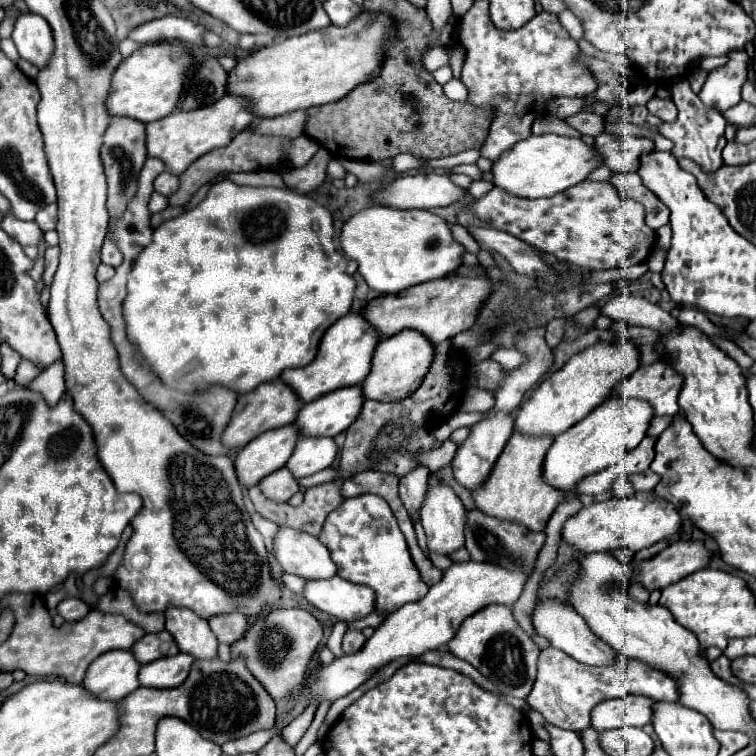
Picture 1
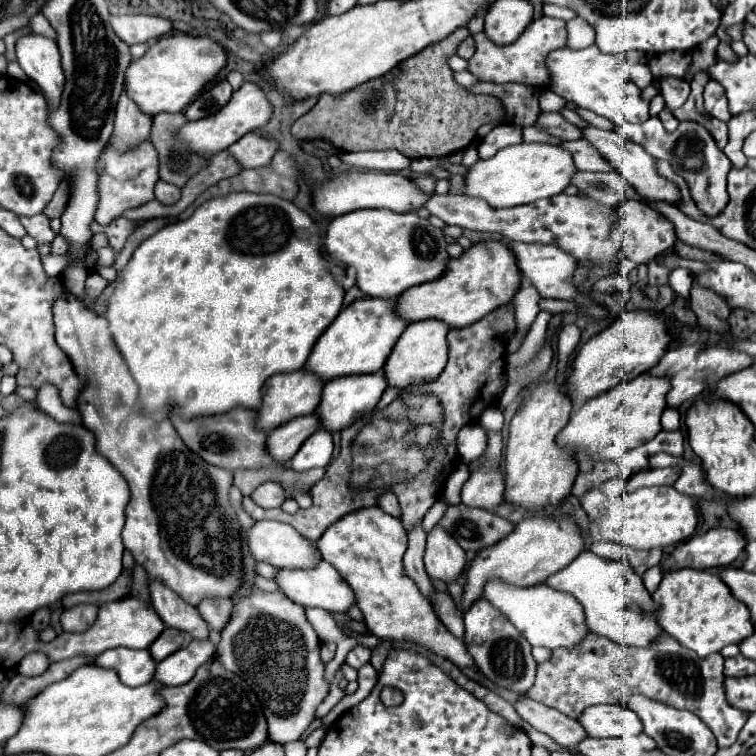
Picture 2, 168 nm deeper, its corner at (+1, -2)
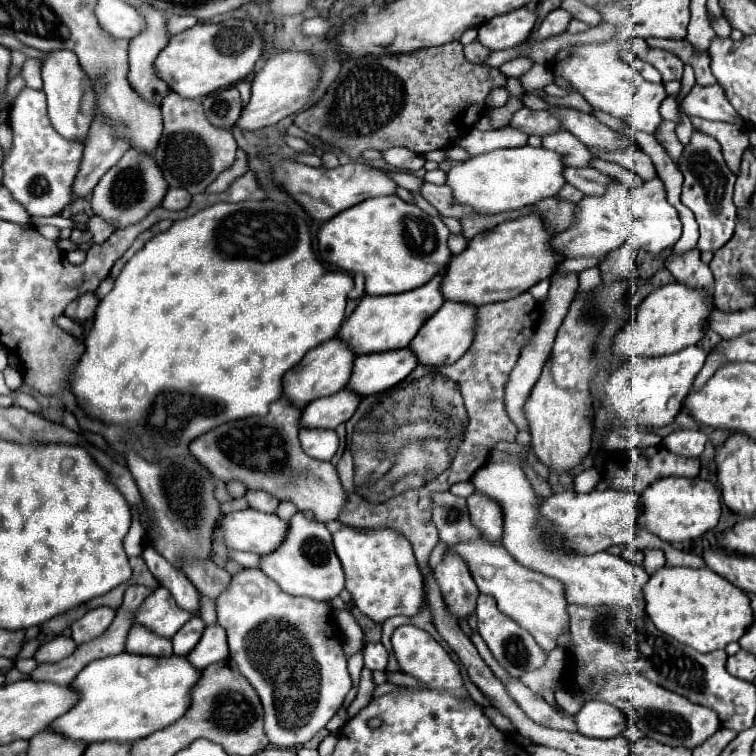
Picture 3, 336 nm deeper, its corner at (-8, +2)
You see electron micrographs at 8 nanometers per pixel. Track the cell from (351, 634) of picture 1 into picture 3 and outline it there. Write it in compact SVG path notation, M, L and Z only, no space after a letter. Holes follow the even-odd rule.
M366 643L364 649L362 649L362 655L364 655L364 665L368 669L378 669L378 671L384 671L386 669L386 661L388 661L388 653L384 649L382 643Z

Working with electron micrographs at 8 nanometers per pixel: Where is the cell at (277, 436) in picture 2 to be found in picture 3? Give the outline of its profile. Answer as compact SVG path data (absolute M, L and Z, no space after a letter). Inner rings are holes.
M342 389L332 397L322 397L312 401L300 419L302 429L336 429L340 423L346 423L356 411L360 397Z

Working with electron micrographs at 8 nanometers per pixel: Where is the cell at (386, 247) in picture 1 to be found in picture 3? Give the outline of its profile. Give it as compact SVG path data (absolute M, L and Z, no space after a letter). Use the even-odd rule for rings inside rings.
M390 195L390 197L374 197L368 201L362 201L338 213L338 217L326 221L318 231L318 249L324 261L334 263L348 273L364 273L368 295L386 295L386 293L390 295L390 293L404 293L404 291L422 287L434 275L446 269L452 257L446 245L448 235L450 231L440 217L430 217L418 205L404 203L398 195Z

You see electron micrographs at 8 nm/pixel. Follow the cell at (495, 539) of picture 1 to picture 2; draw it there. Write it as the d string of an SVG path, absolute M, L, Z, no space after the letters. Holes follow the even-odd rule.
M461 505L449 507L441 517L439 525L465 549L481 551L489 545L501 541L513 531L513 523L481 509L471 509Z

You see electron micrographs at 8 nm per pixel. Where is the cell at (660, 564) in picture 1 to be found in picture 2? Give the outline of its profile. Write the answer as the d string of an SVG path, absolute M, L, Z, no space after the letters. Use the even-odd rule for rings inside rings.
M711 529L703 535L693 535L685 543L677 545L671 557L667 559L667 569L713 569L713 567L727 567L731 565L747 547L747 539L737 529Z

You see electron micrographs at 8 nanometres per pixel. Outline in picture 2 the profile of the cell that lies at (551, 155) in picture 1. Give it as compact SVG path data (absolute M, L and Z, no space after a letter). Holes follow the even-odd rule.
M519 143L497 151L491 159L479 159L465 173L465 191L463 195L481 197L493 209L517 207L537 199L547 199L563 193L575 175L575 165L569 151L549 145L549 143Z

